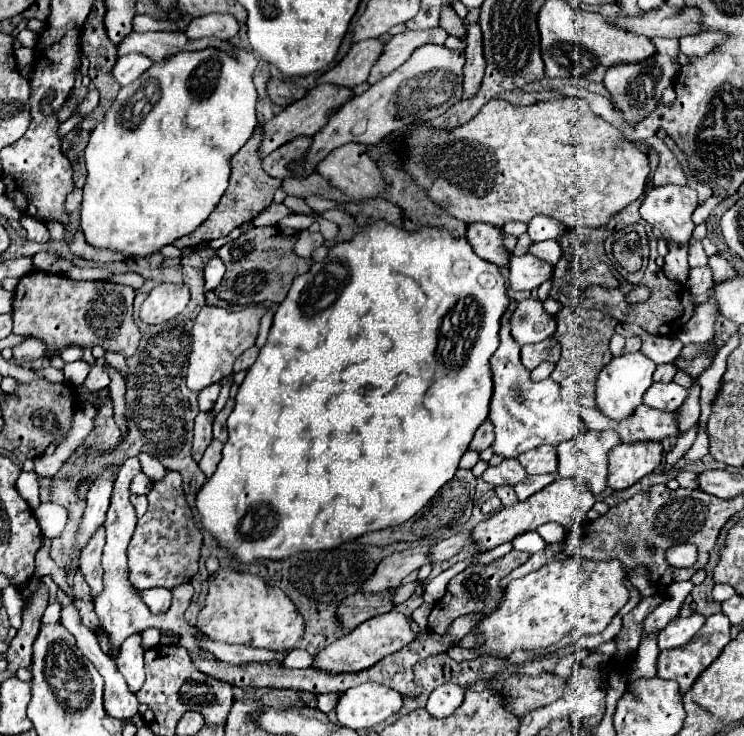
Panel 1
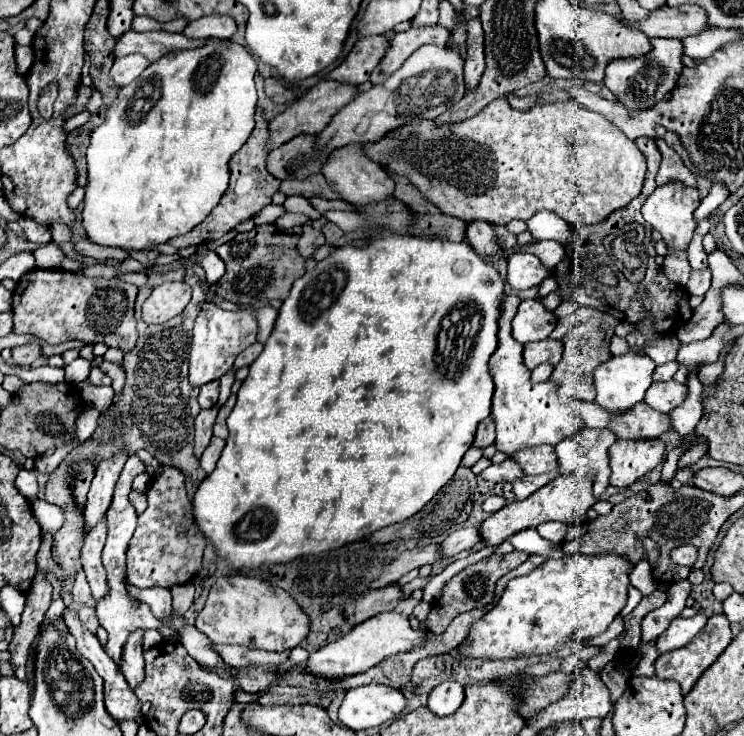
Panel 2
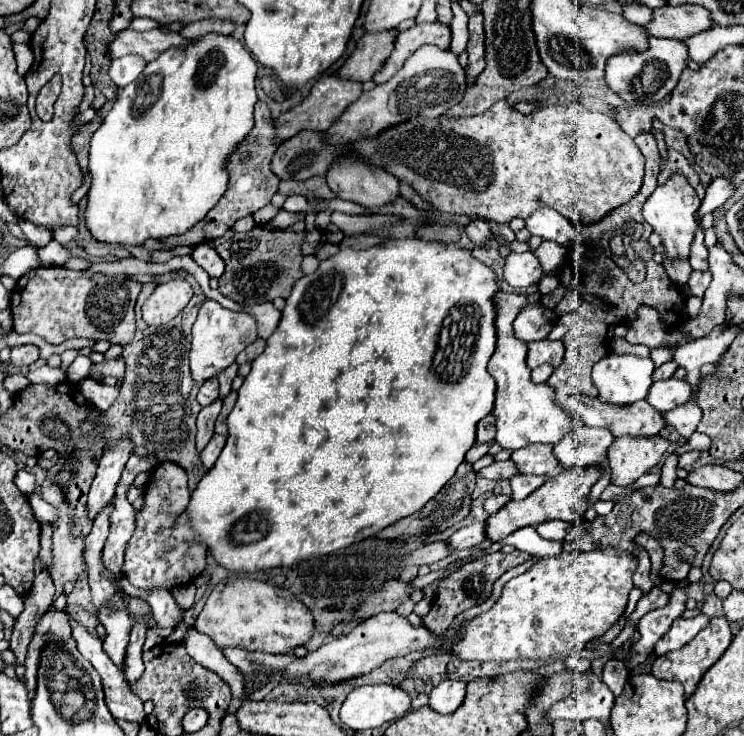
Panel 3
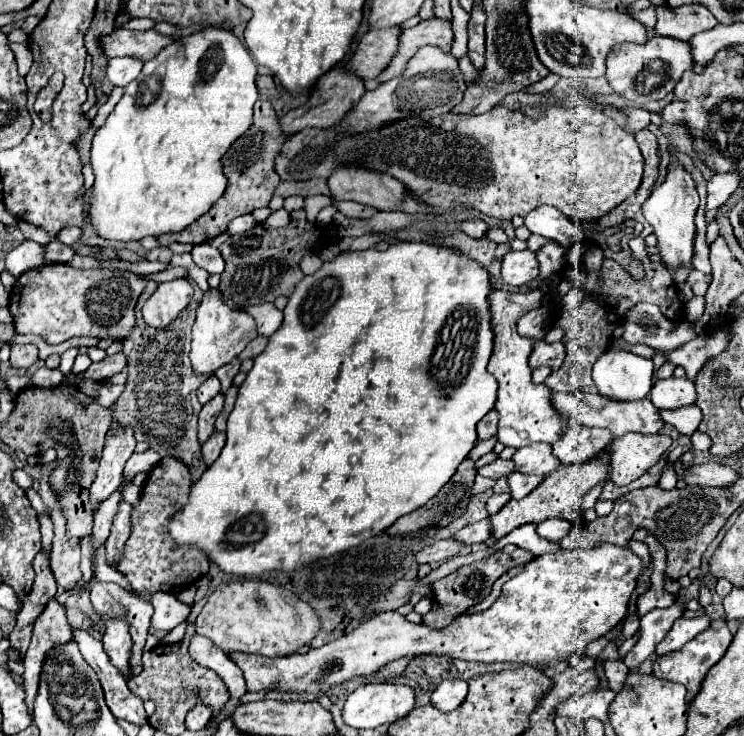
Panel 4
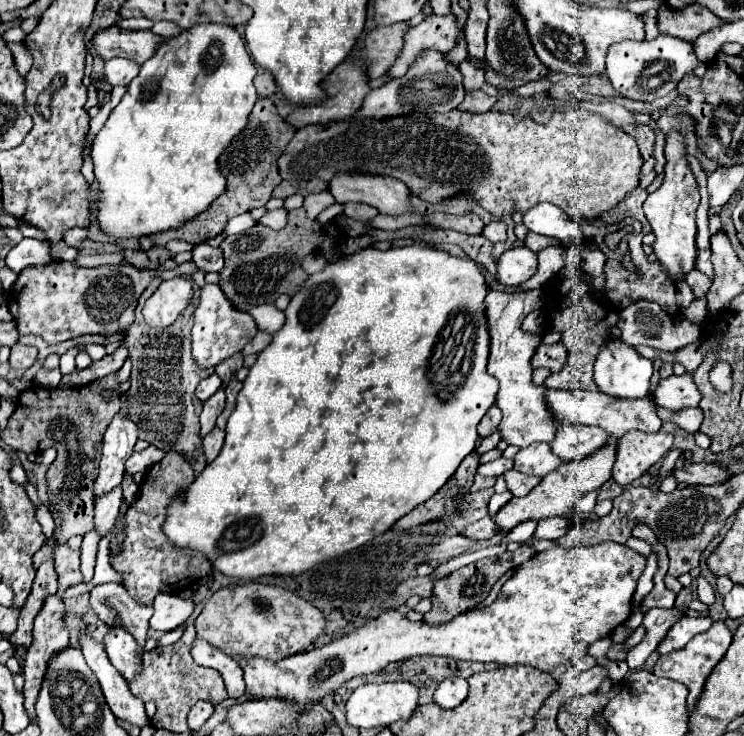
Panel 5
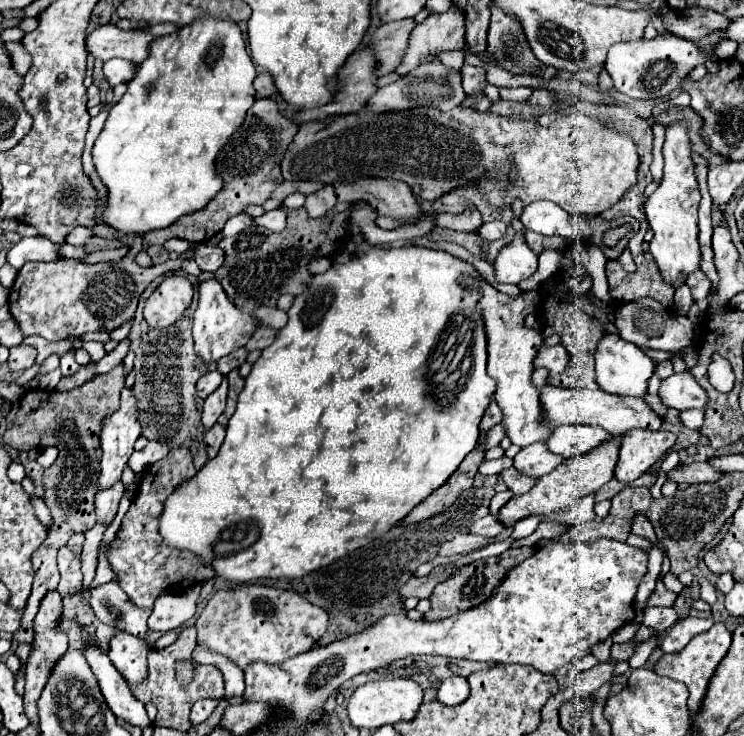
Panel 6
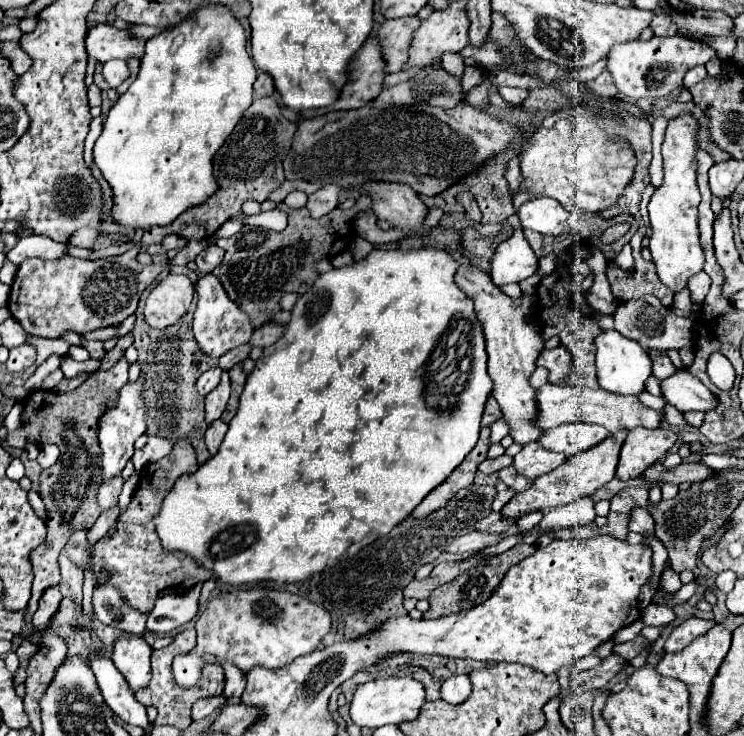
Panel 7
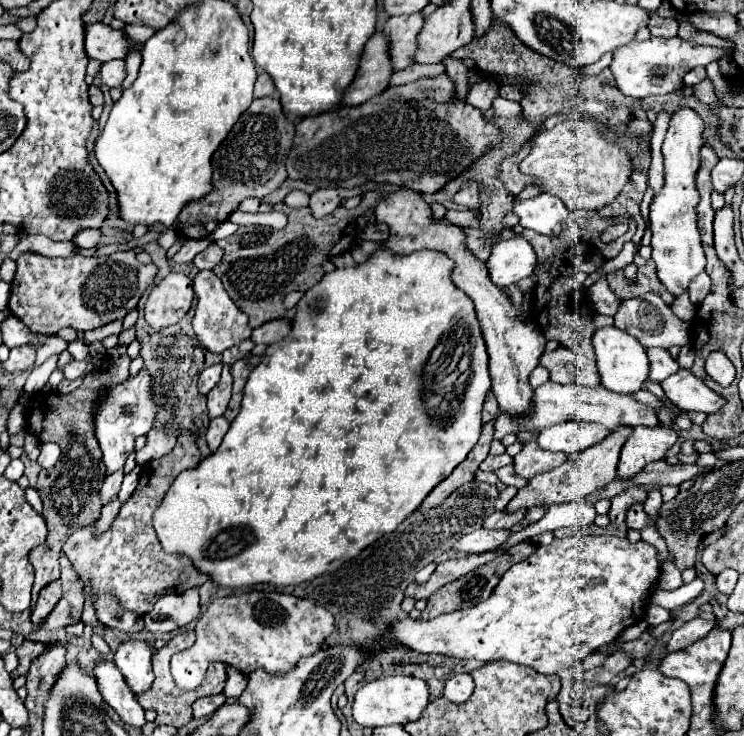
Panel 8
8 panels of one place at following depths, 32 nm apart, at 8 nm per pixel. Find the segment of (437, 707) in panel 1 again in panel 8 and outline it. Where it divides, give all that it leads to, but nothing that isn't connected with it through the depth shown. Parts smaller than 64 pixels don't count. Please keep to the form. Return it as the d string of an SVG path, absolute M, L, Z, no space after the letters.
M456 674L446 680L444 684L444 694L448 702L462 704L472 696L472 676L470 674Z

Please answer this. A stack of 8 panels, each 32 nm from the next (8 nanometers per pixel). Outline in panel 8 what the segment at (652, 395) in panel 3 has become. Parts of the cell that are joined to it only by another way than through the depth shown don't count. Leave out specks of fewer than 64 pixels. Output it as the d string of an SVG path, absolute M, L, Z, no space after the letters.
M678 370L674 376L660 382L666 398L670 404L684 412L706 412L720 410L724 406L724 398L720 398L716 392L712 392L700 378L690 374L690 370Z

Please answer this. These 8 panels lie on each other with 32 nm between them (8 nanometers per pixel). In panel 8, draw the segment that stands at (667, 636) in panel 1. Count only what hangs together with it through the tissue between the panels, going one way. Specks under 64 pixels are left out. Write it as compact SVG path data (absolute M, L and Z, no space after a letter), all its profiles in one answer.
M694 618L694 620L682 624L680 628L676 628L672 632L670 640L666 642L666 650L668 652L678 652L678 650L686 648L692 642L704 638L714 626L716 626L716 622L708 622L708 620L702 620L702 618Z

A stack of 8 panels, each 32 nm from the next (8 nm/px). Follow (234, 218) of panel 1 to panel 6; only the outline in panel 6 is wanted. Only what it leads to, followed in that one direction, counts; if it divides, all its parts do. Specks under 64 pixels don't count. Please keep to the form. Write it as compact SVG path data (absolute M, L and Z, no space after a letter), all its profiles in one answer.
M258 98L248 112L244 126L230 138L228 146L224 146L224 150L216 158L218 174L220 178L224 178L224 190L204 210L188 214L188 218L180 218L180 222L176 222L176 226L170 226L168 230L154 230L152 234L146 234L144 242L162 246L170 238L188 238L188 242L202 244L218 234L228 218L242 214L246 206L262 206L270 198L274 188L284 180L280 174L280 158L284 156L284 150L288 148L296 132L298 126L278 112L278 104L272 98Z

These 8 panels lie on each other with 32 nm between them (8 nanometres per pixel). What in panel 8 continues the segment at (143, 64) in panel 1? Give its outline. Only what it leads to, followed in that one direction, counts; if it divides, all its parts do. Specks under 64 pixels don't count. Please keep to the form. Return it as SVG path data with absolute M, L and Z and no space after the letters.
M110 60L106 64L102 64L102 82L110 88L116 88L122 84L122 80L126 78L126 66L124 60Z

